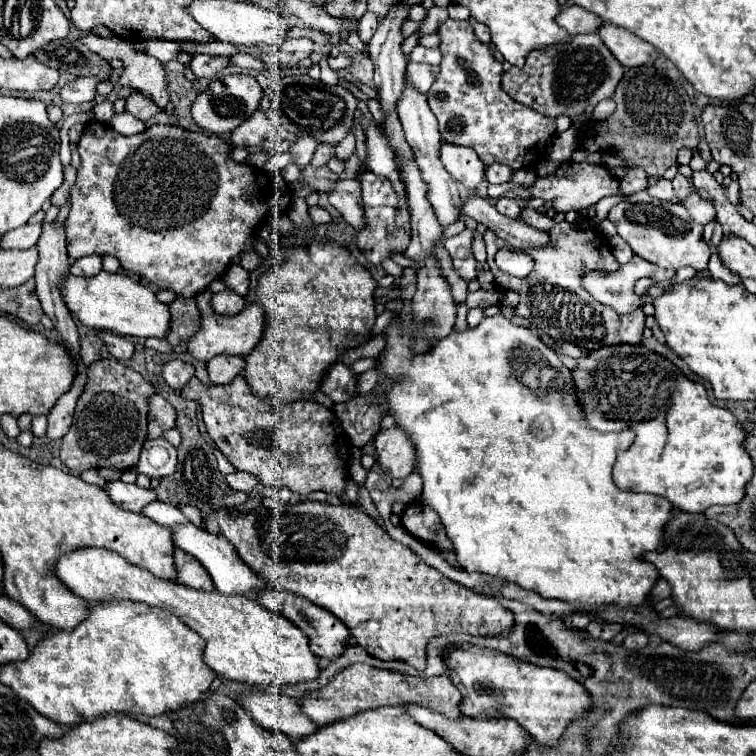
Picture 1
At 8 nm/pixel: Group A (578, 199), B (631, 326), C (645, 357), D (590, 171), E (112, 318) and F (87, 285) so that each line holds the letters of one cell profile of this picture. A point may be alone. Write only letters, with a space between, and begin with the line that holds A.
A D
B
C
E F

